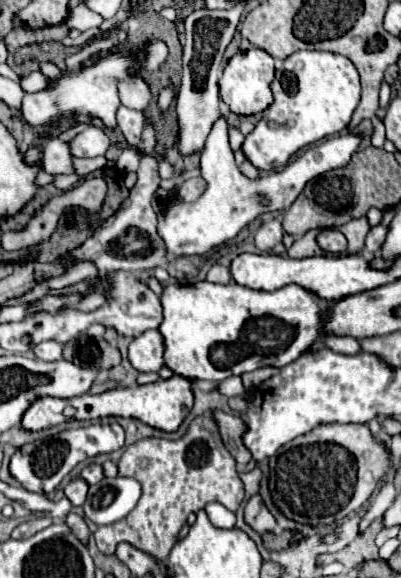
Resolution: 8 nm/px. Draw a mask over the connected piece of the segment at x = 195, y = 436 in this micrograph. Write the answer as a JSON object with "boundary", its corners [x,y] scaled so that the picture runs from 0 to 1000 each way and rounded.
{"boundary":[[[524,716],[489,720],[469,747],[444,761],[359,758],[319,772],[294,799],[294,824],[344,830],[354,858],[314,896],[249,910],[234,920],[244,950],[264,960],[284,960],[299,938],[324,938],[384,965],[414,965],[474,886],[494,886],[519,869],[549,869],[574,886],[589,886],[608,862],[608,837],[594,824],[589,796],[554,768],[544,734]]]}

